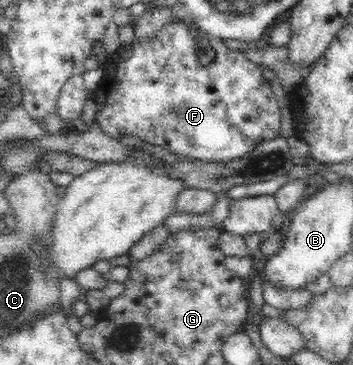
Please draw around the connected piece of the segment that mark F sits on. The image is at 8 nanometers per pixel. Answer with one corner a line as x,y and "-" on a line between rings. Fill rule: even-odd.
184,18
168,20
163,24
162,29
160,29
154,37
144,38
143,40
134,38
132,43
128,43
128,45
122,44
118,47
116,53
107,59
104,77
96,89
96,113
93,119
106,137
115,139
116,141
126,139
126,137
134,137
134,139
140,139
140,141
144,141
144,143
160,145
160,147
164,147
168,153
178,155
178,157
190,157
190,159
200,161
219,162
230,161
231,159
240,157
247,151
252,151
261,141
274,139
280,135
280,108
278,108
278,103
272,93
270,81
264,78
262,70
260,70
260,65
250,61
250,58
246,57
246,51
226,48
222,38
216,35
209,35
209,33
203,31
203,29
195,27
192,22
186,22
-
201,39
209,41
210,47
212,47
216,53
216,57
214,57
212,63
207,65
203,65
199,62
195,52
195,47
200,43

